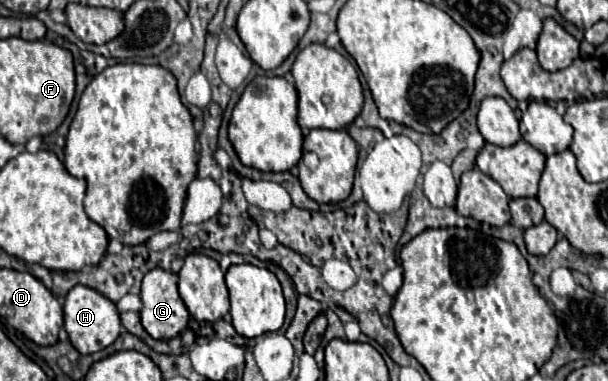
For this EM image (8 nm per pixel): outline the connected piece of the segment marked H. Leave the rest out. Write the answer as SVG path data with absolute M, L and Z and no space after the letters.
M76 285L68 291L64 301L64 329L80 355L90 355L112 345L120 333L120 327L120 315L112 301L106 301L106 297L94 293L94 289L86 289L84 285Z

